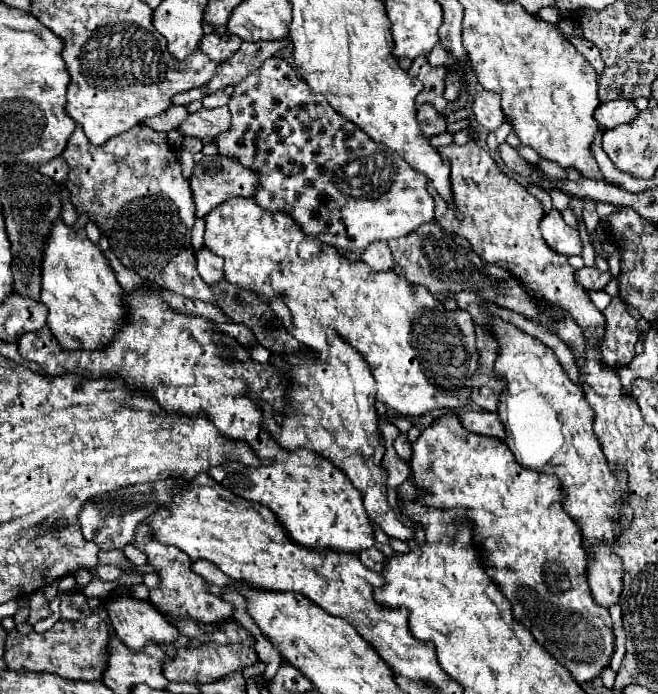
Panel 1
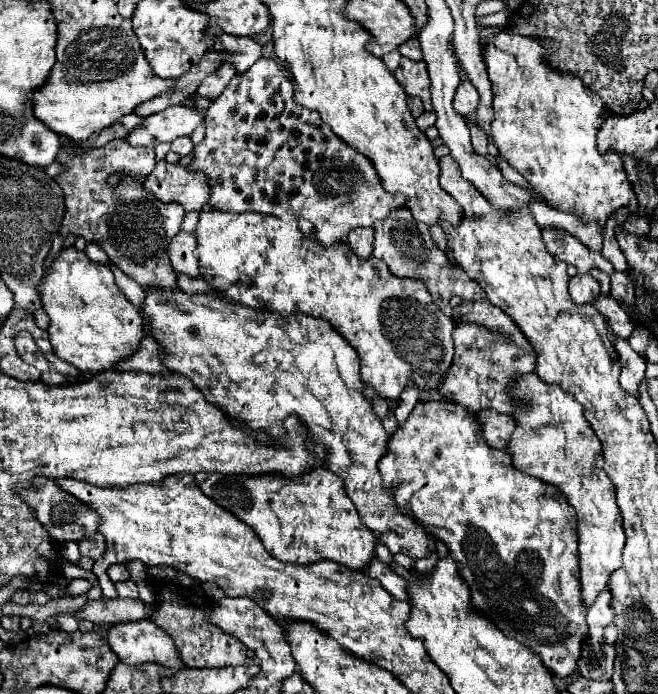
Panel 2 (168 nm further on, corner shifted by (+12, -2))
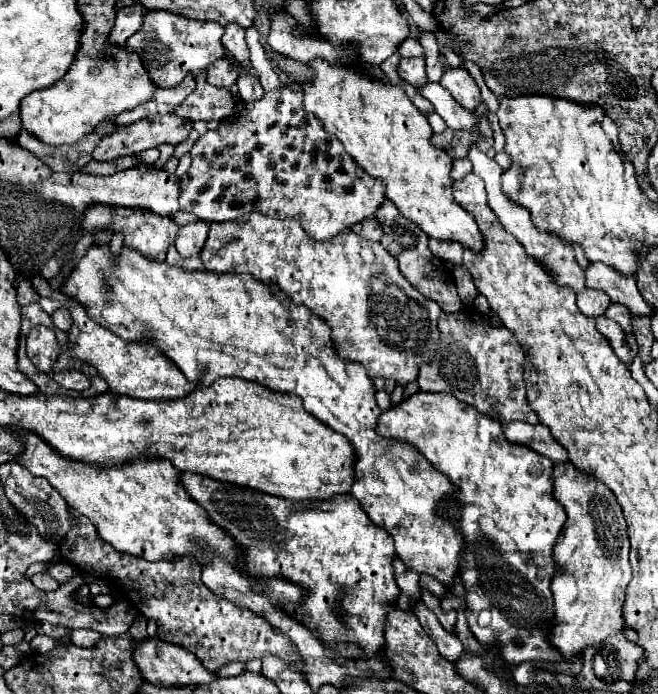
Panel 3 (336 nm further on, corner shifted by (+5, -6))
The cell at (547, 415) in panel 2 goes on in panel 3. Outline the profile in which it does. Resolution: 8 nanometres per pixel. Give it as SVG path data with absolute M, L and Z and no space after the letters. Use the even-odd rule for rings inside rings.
M567 462L555 464L553 486L559 504L565 506L567 522L553 548L553 560L559 572L555 572L551 580L555 626L549 634L549 642L565 660L573 662L585 648L595 646L625 628L625 588L631 582L629 536L619 502L609 488L599 484L599 480L583 476L583 472Z

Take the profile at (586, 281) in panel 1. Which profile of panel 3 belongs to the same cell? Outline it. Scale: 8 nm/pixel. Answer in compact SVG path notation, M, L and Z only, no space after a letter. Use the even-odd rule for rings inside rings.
M583 288L583 292L577 294L577 308L581 310L581 314L591 316L591 318L605 314L609 304L611 304L611 300L607 300L607 296L603 296L603 290Z

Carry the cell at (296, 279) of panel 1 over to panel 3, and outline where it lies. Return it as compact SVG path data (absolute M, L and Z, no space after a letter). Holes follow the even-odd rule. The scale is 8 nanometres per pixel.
M263 216L263 230L259 226L255 228L251 220L211 224L209 238L199 256L209 272L251 272L257 280L279 286L295 304L307 306L331 328L331 342L339 358L359 362L367 368L369 378L391 378L405 386L417 378L417 368L421 362L431 362L435 344L439 340L437 318L441 308L411 286L411 282L399 272L397 260L379 242L365 240L355 232L341 232L331 240L319 242L311 238L299 222L271 220Z

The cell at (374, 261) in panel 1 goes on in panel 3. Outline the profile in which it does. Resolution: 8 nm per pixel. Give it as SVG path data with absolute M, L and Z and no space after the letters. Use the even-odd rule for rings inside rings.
M367 218L367 220L361 220L361 222L357 222L353 228L351 228L355 234L359 234L359 236L365 236L367 240L379 240L381 236L383 236L383 228L381 228L381 224L379 224L379 220L375 220L375 218Z

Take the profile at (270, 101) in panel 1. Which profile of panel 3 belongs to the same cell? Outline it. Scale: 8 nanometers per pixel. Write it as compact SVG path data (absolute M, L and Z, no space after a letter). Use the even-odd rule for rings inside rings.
M289 88L265 92L257 102L239 102L227 120L221 120L219 128L203 134L191 150L191 166L179 180L179 204L183 212L189 212L205 222L227 222L241 218L249 212L261 212L269 218L297 220L317 240L331 240L339 232L351 230L359 220L371 218L375 208L385 200L383 182L367 176L351 156L347 156L343 144L335 136L327 134L315 116L303 112L303 94Z

